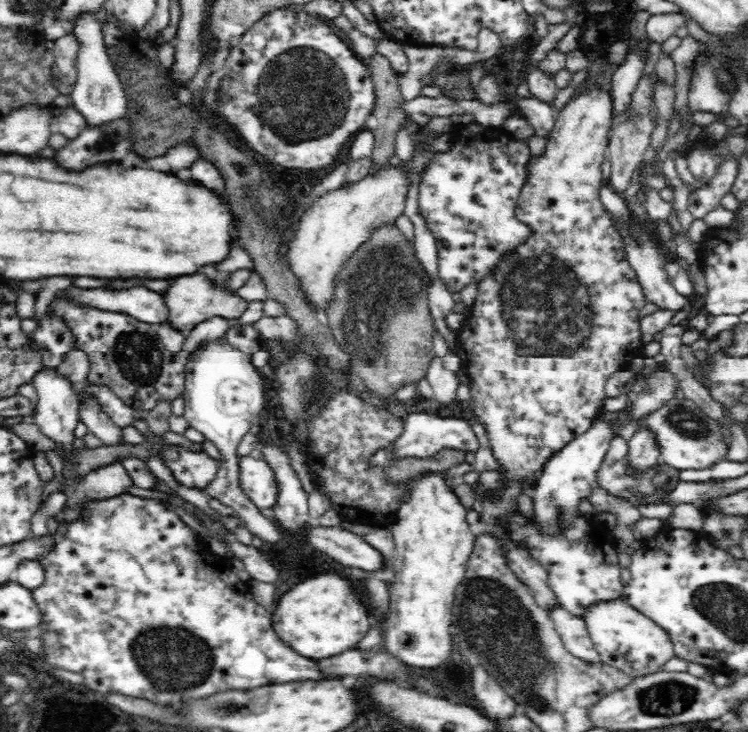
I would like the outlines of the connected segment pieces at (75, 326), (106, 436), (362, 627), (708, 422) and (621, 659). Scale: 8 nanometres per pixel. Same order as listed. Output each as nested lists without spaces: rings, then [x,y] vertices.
[[[57,295],[54,300],[50,314],[60,316],[76,335],[77,348],[86,353],[90,363],[87,380],[92,384],[110,386],[130,408],[146,413],[154,410],[160,402],[183,398],[185,355],[166,349],[153,325],[126,314],[76,306]]]
[[[88,398],[82,406],[79,406],[80,420],[87,426],[88,432],[92,432],[102,440],[104,445],[120,446],[122,442],[122,428],[110,420],[106,413],[100,410],[95,400]]]
[[[320,574],[316,578],[308,578],[302,584],[296,584],[288,594],[284,594],[276,606],[274,628],[280,638],[290,644],[298,654],[320,660],[326,656],[342,654],[354,648],[372,628],[370,610],[364,604],[360,592],[356,592],[354,584],[342,574]]]
[[[672,397],[665,404],[666,407],[662,405],[637,422],[638,430],[645,428],[653,432],[655,442],[661,450],[659,456],[664,462],[682,471],[708,470],[708,468],[714,468],[718,462],[727,460],[730,447],[721,436],[719,421],[710,418],[694,401],[687,398]]]
[[[620,598],[588,605],[583,618],[602,663],[633,678],[663,671],[665,664],[675,658],[674,643],[667,632]]]

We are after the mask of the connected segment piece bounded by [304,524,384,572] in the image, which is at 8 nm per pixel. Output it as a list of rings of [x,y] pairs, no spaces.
[[[342,524],[332,528],[310,525],[304,534],[305,538],[314,548],[324,550],[344,566],[366,572],[378,572],[384,568],[384,555],[357,534],[342,529]]]

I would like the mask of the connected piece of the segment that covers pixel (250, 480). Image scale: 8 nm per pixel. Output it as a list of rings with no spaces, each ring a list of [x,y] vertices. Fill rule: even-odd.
[[[243,456],[239,461],[242,492],[260,509],[274,508],[278,500],[278,480],[274,469],[264,458]]]

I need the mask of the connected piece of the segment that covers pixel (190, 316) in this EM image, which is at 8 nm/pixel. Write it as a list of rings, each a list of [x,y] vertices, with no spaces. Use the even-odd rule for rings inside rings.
[[[204,274],[166,278],[166,288],[162,288],[162,292],[158,292],[158,294],[164,296],[163,304],[168,306],[168,322],[172,323],[172,327],[185,333],[189,333],[198,324],[214,317],[226,318],[226,321],[240,321],[250,304],[250,301],[244,299],[236,291],[221,290]]]

